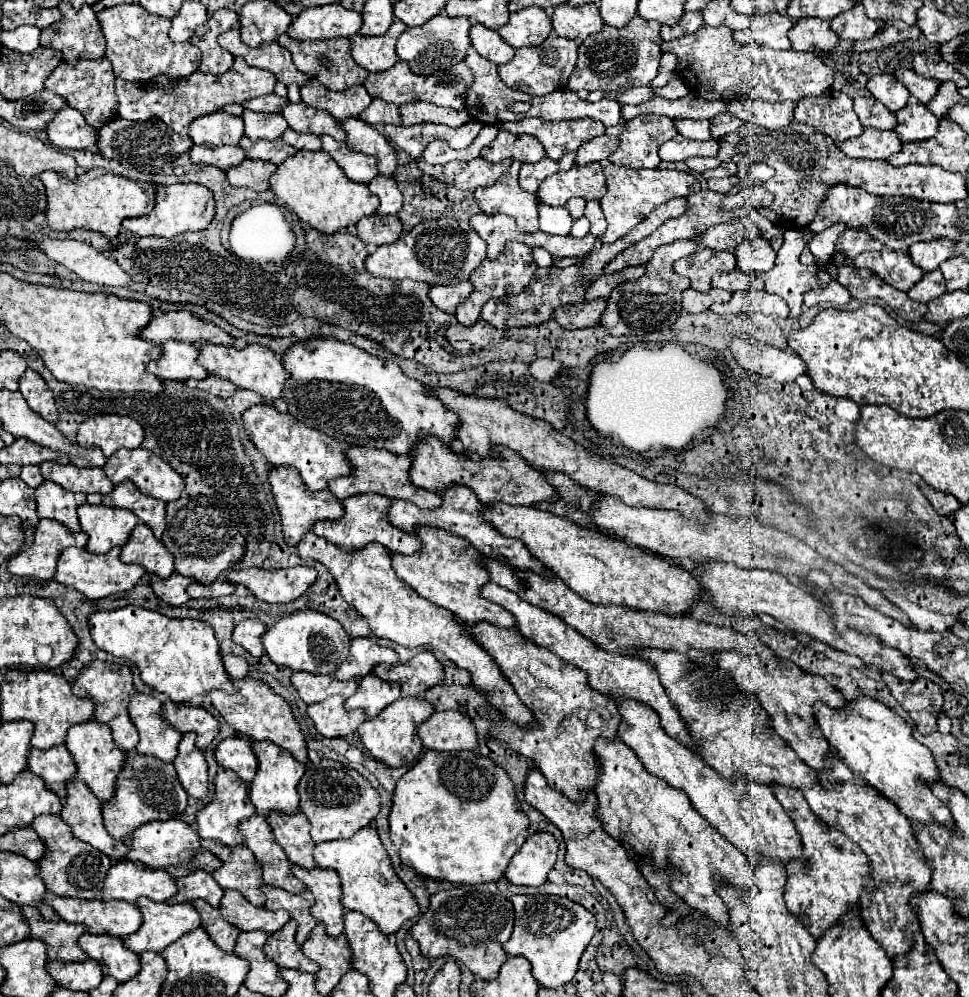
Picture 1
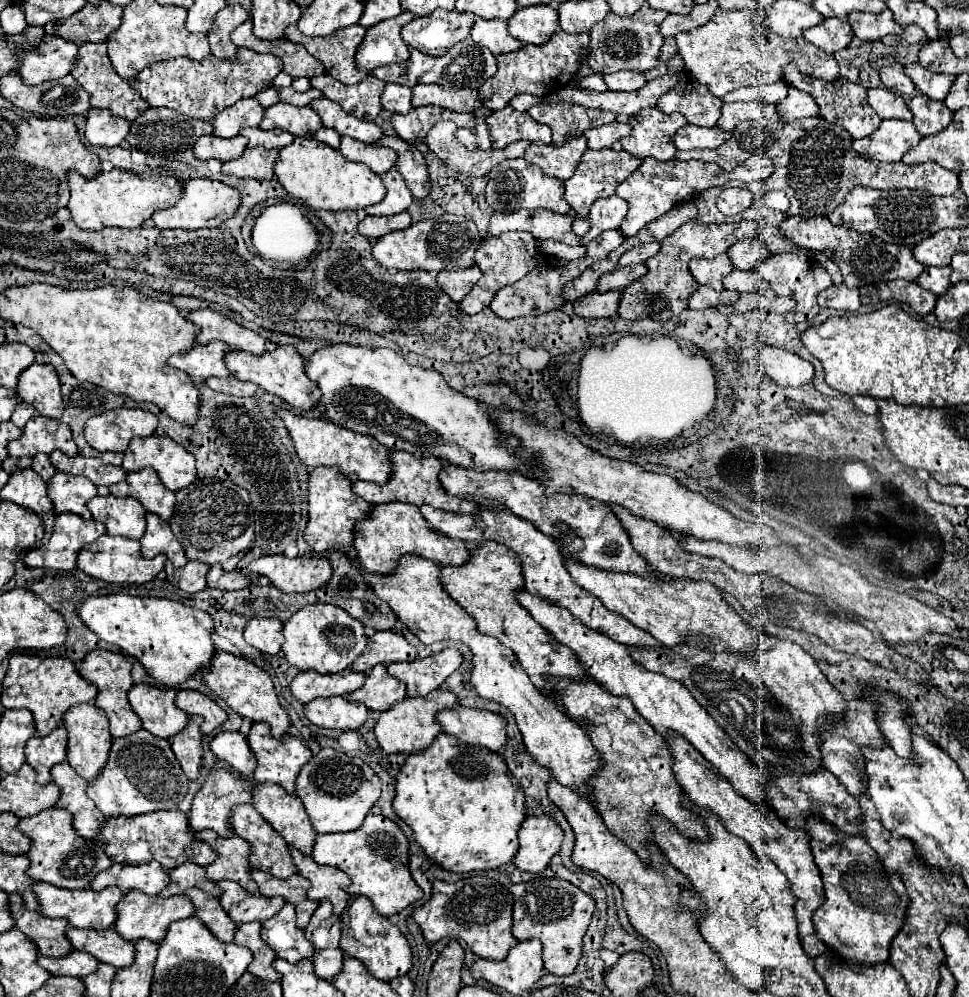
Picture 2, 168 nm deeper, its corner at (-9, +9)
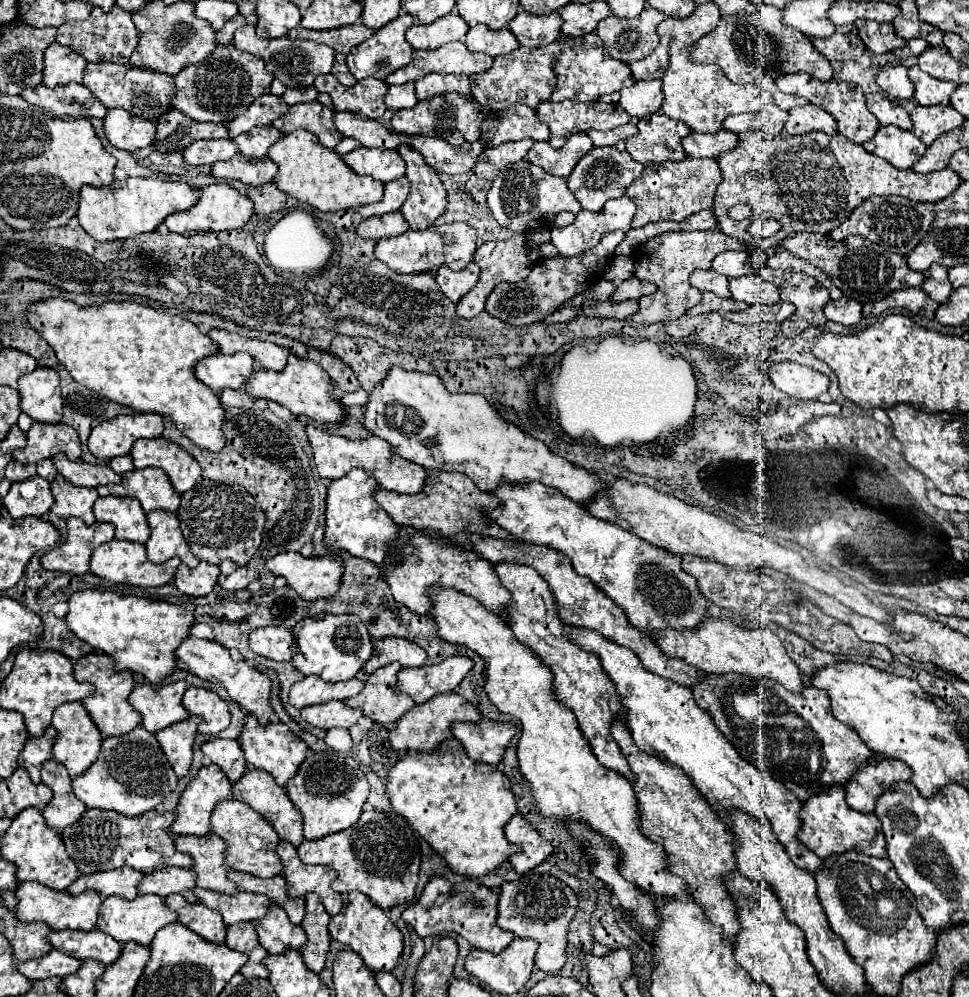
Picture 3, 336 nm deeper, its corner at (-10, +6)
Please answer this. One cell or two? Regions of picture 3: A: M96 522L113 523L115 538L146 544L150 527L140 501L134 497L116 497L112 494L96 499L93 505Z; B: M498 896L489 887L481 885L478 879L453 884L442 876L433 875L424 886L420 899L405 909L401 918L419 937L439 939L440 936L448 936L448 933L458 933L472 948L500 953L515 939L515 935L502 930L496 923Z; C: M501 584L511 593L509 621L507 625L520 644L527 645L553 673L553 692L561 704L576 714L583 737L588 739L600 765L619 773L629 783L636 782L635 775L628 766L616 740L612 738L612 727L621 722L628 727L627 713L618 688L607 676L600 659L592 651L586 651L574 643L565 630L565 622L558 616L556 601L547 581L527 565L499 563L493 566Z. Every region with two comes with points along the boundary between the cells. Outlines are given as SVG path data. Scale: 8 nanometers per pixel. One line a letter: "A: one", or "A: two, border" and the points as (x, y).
A: one
B: one
C: one

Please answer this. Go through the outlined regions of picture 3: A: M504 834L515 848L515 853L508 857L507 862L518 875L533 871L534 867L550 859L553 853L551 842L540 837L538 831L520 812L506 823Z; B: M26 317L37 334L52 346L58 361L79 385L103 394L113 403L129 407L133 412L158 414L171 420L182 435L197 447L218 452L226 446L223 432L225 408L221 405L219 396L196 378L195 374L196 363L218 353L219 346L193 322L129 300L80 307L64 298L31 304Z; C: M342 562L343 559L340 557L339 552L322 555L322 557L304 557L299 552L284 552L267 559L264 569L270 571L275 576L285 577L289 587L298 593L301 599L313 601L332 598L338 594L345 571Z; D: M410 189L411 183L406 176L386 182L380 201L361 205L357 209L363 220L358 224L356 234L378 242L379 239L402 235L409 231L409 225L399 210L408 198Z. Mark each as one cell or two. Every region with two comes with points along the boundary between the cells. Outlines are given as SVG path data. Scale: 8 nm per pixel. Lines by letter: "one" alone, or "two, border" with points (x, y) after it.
A: one
B: one
C: one
D: two, border (398, 211), (395, 210), (363, 218)

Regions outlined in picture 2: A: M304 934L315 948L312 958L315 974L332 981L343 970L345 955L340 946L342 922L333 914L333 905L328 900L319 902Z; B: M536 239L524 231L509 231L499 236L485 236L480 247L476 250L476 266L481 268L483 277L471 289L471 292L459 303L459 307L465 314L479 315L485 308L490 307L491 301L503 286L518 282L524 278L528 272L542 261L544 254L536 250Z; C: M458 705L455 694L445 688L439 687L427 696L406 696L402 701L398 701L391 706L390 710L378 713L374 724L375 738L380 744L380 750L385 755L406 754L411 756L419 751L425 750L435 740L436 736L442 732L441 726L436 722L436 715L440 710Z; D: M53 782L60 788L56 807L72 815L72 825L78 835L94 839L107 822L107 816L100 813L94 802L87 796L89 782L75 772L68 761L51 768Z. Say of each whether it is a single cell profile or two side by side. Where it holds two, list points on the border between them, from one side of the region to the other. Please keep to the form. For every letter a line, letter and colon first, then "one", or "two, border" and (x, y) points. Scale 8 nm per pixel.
A: one
B: one
C: one
D: one

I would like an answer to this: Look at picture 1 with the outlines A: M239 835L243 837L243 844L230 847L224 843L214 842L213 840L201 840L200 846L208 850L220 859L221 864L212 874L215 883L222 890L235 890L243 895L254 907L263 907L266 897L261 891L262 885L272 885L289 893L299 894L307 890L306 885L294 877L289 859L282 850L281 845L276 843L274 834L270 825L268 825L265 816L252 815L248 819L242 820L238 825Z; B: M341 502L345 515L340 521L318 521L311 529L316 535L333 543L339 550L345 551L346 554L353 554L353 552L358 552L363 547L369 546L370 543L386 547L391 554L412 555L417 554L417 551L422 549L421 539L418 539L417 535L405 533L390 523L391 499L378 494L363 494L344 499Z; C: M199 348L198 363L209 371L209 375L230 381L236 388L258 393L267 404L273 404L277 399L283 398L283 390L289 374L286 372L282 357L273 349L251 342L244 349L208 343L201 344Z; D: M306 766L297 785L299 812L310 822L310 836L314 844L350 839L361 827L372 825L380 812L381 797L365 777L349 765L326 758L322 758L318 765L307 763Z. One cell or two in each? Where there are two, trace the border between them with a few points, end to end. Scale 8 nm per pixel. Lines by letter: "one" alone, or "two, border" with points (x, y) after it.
A: two, border (242, 844), (253, 854), (255, 862), (260, 867), (261, 879), (265, 883)
B: one
C: one
D: one

